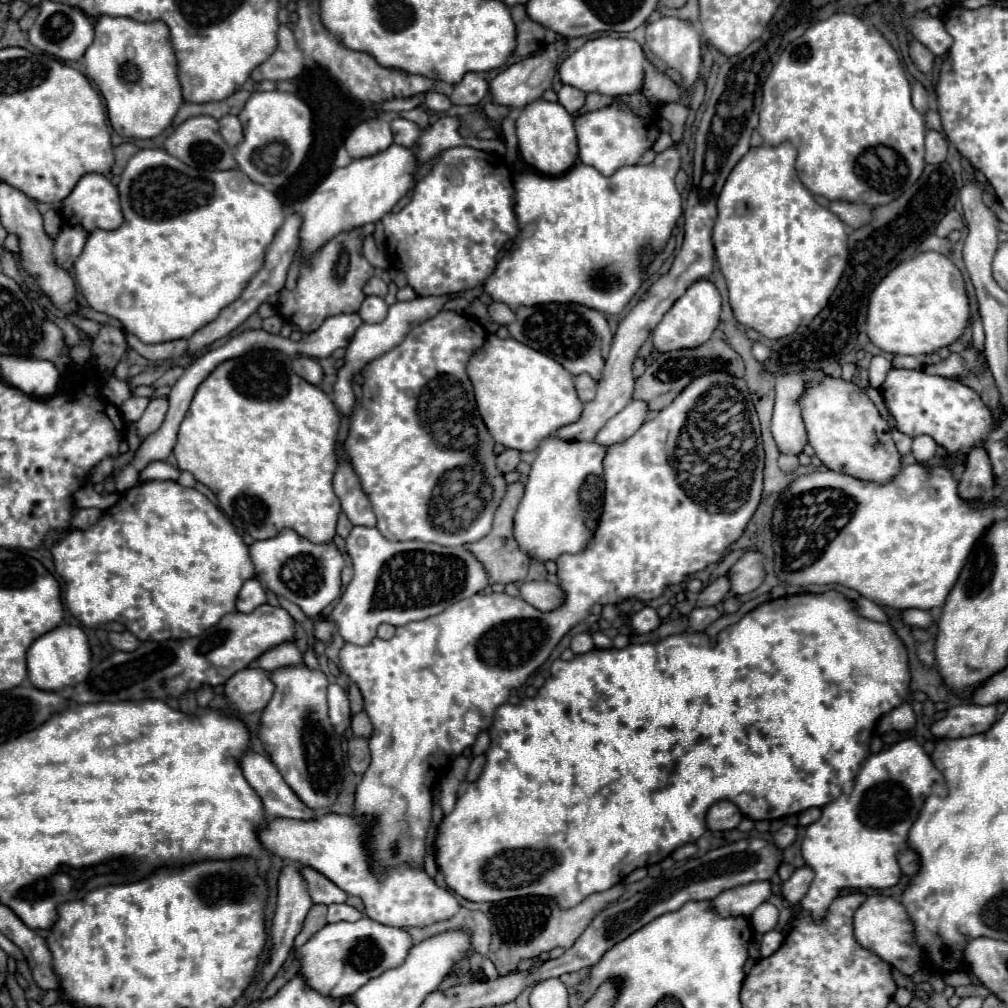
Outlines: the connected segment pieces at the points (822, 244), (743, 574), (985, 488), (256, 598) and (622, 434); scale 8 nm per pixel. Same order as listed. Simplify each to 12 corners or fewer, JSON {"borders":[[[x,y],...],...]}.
{"borders":[[[791,143],[751,147],[717,199],[733,315],[809,325],[849,257]],[[745,553],[729,571],[735,595],[765,579],[763,553]],[[983,447],[967,453],[959,481],[965,499],[993,499],[993,469]],[[257,579],[245,581],[237,597],[237,611],[251,613],[267,603]],[[631,399],[605,423],[595,441],[625,441],[643,425],[649,407]]]}

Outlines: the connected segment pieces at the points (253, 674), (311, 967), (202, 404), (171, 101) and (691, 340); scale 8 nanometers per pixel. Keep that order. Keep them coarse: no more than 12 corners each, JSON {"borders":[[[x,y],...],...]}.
{"borders":[[[241,669],[225,683],[239,713],[263,711],[275,691],[269,671]],[[369,917],[325,925],[295,953],[307,985],[349,997],[411,945]],[[221,363],[173,455],[253,539],[331,543],[333,401]],[[101,15],[85,69],[113,129],[153,139],[183,103],[163,21]],[[695,281],[653,329],[657,353],[711,339],[721,295]]]}

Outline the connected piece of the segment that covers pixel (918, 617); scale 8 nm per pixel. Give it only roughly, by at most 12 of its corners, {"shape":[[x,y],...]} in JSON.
{"shape":[[907,609],[903,621],[913,627],[929,627],[933,617],[929,611]]}

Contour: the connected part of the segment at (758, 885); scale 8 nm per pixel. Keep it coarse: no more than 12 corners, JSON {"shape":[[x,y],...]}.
{"shape":[[771,881],[727,889],[713,899],[719,915],[749,917],[773,895]]}

